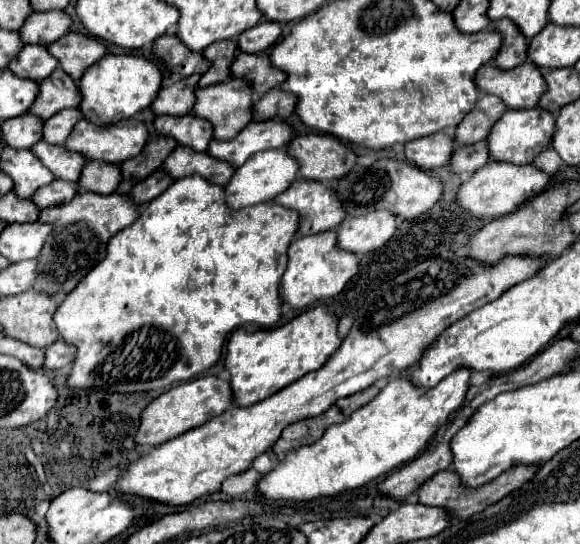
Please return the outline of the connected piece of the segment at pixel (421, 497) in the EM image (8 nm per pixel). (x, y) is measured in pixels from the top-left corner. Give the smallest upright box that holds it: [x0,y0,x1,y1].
[418,465,540,519]

